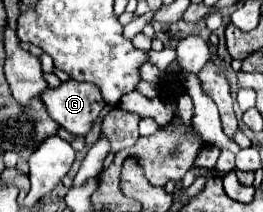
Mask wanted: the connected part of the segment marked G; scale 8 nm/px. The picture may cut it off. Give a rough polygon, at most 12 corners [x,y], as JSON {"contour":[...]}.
{"contour":[[94,84],[46,88],[50,116],[86,136],[104,108]]}

